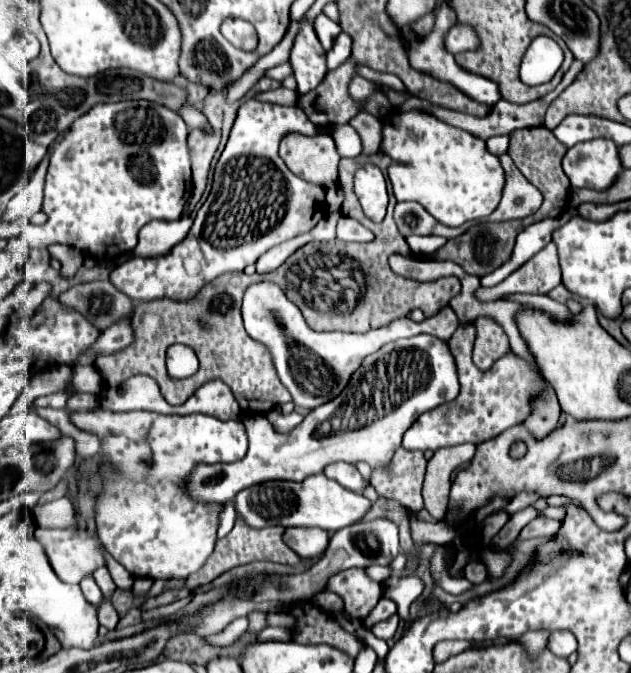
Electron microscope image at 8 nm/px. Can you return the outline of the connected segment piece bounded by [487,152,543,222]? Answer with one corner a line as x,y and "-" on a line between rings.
505,152
499,156
501,166
505,170
505,186
503,186
503,198
499,202
497,212
493,212
487,220
489,222
501,222
501,220
521,220
539,210
541,206
541,192
527,182
527,178
517,170
511,156

